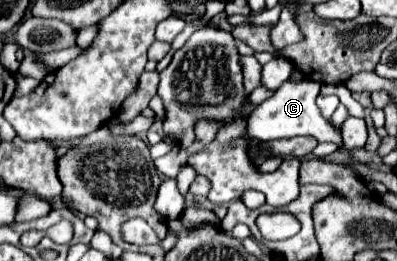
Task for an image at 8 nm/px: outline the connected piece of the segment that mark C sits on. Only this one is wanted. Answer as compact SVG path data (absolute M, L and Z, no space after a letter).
M290 79L286 83L282 83L282 87L276 91L274 97L270 97L268 101L264 101L262 105L258 105L250 119L248 119L248 135L252 139L258 141L274 141L274 139L292 139L292 137L314 137L318 143L330 141L334 143L338 149L342 147L342 135L338 129L334 129L332 125L328 125L324 121L324 117L320 115L318 107L316 107L316 97L320 93L320 83L314 83L310 79L304 79L302 83L290 83Z

